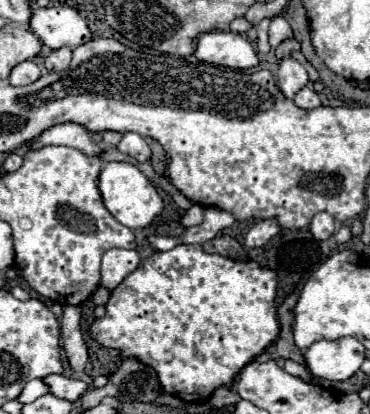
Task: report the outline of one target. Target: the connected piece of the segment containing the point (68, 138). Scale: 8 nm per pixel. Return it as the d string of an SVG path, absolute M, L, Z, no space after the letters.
M58 124L48 128L44 134L40 134L36 140L30 142L30 146L34 150L46 146L46 144L54 144L54 146L72 146L88 156L98 156L102 152L102 148L90 138L90 132L86 128L82 128L80 124Z

